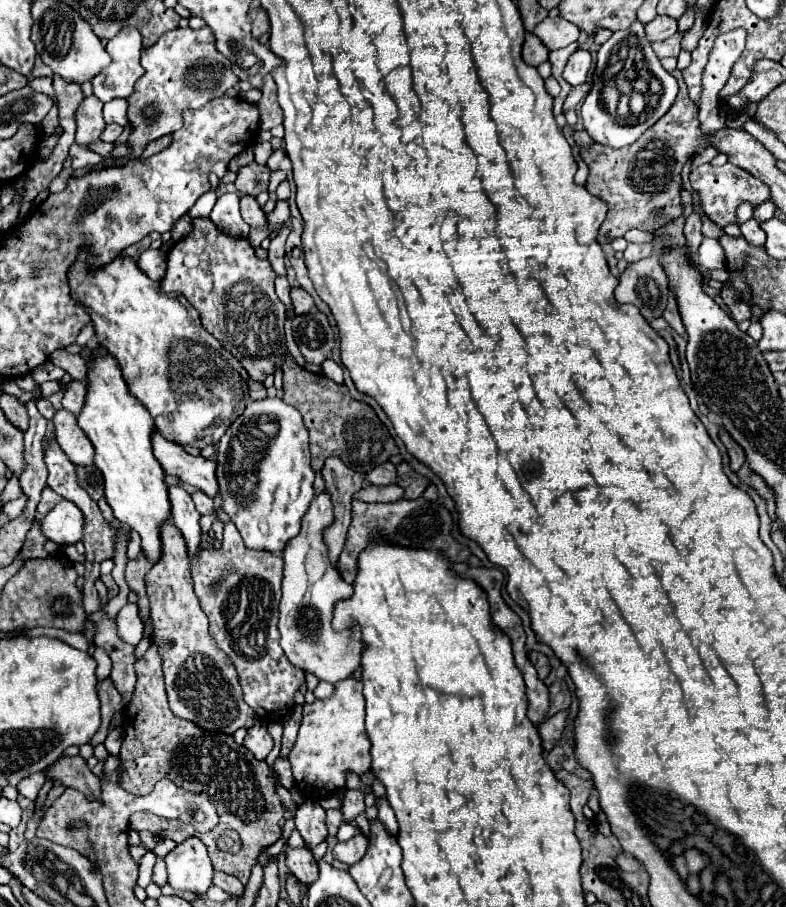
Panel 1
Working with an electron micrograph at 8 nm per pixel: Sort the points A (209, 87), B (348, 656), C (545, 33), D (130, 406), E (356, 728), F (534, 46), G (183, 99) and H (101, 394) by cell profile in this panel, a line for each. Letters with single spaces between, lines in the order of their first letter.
A G
B
C
D H
E
F

